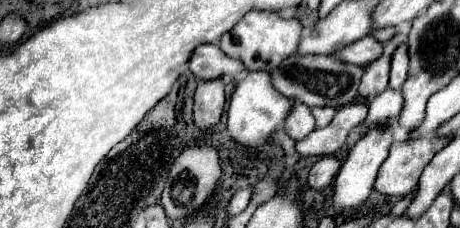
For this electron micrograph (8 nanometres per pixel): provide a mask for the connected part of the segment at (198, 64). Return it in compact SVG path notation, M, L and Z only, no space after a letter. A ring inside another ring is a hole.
M201 44L191 54L187 68L201 80L213 80L219 76L235 76L243 72L243 64L235 58L229 58L215 44Z

